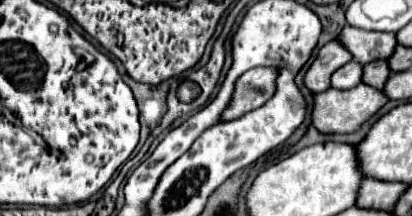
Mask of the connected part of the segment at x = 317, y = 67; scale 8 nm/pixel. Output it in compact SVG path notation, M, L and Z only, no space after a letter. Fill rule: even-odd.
M337 42L325 44L319 50L319 54L315 56L315 60L311 62L311 66L307 68L303 84L311 92L327 90L329 88L329 74L333 74L333 70L337 70L337 66L343 66L349 60L351 60L349 54L345 54L345 50L341 50L341 46L337 46Z

